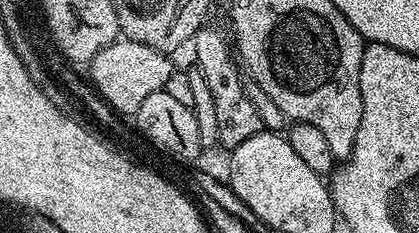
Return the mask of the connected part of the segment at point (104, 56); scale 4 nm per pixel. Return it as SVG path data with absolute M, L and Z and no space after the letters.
M117 39L111 41L87 66L91 88L96 91L105 104L109 105L116 114L134 115L143 101L155 93L161 92L174 72L173 58L169 54L158 51L154 47L146 47L146 43Z

